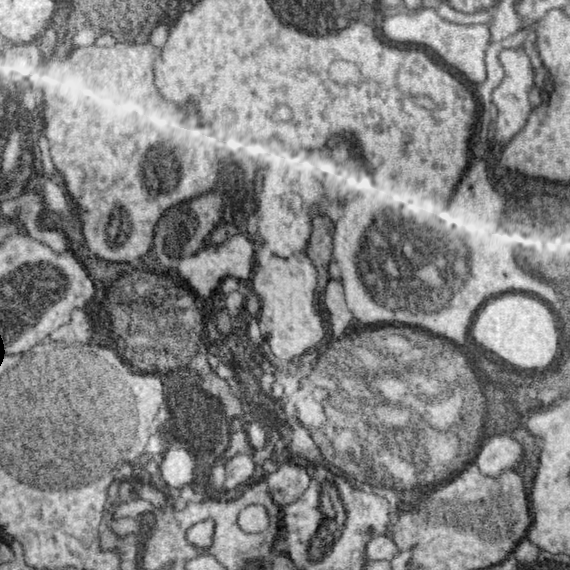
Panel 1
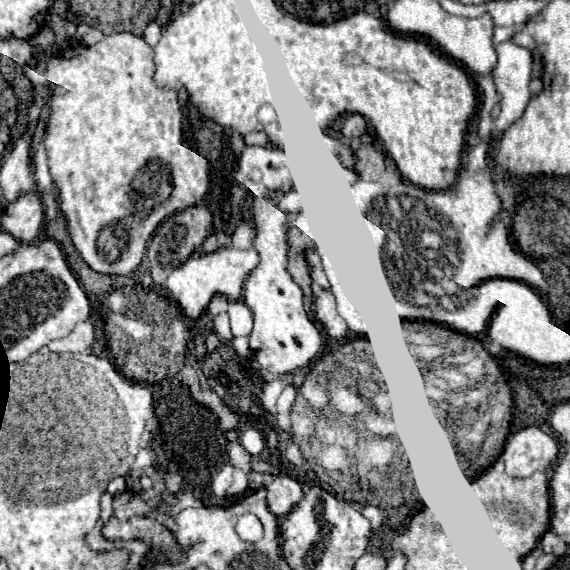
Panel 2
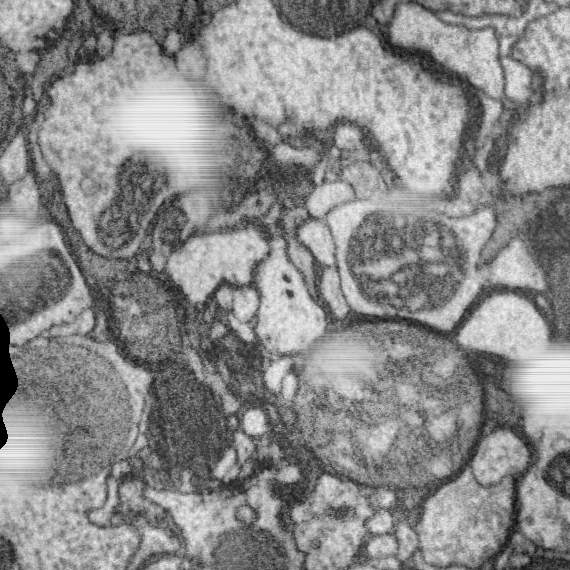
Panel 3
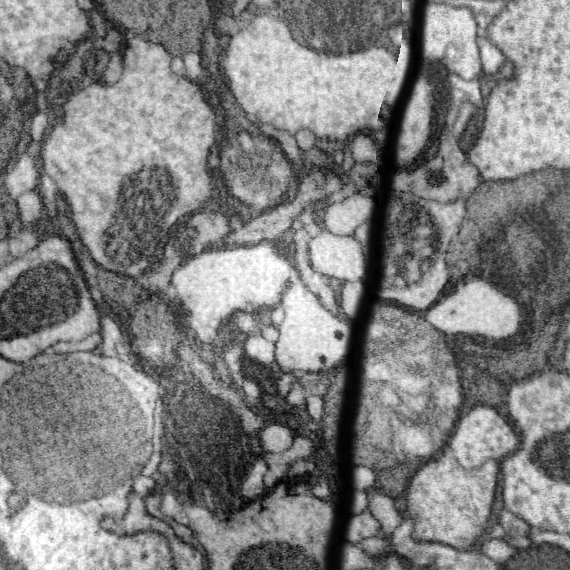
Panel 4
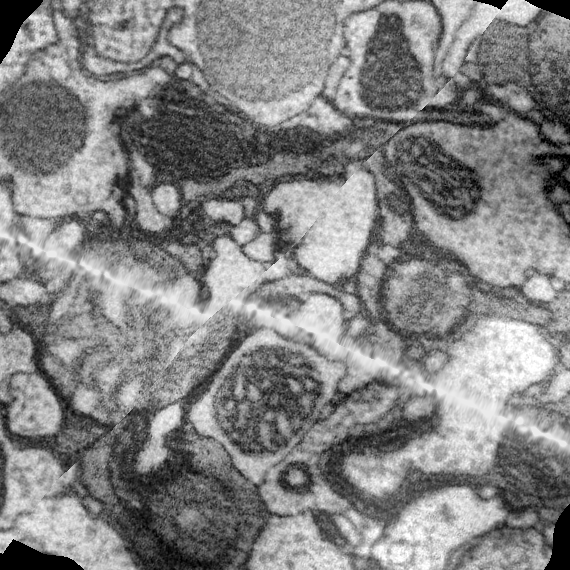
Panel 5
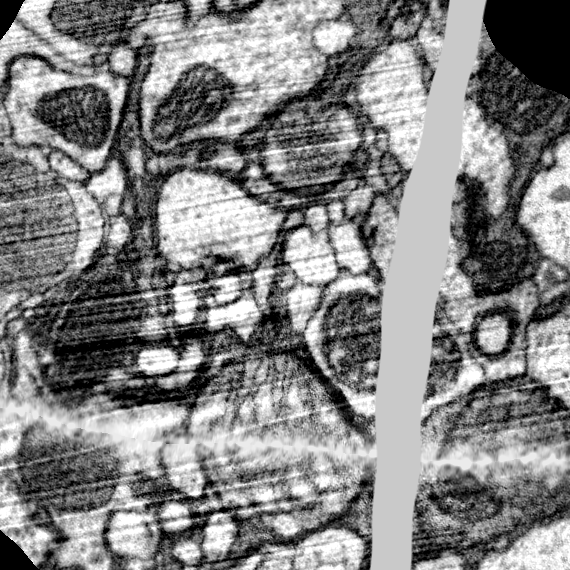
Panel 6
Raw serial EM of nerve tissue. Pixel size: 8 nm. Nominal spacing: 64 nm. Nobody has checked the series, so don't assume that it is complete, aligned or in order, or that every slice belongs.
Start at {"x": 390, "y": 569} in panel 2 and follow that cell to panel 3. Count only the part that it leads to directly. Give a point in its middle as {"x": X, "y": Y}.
{"x": 406, "y": 536}

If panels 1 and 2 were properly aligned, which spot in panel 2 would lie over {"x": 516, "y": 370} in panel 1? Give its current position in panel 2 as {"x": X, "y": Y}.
{"x": 539, "y": 366}

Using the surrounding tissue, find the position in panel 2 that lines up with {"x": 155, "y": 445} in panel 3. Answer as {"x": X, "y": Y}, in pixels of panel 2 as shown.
{"x": 155, "y": 459}

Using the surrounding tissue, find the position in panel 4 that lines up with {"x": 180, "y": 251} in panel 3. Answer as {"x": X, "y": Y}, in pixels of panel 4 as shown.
{"x": 192, "y": 269}

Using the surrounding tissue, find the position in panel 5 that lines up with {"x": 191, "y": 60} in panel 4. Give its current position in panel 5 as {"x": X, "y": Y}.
{"x": 549, "y": 292}

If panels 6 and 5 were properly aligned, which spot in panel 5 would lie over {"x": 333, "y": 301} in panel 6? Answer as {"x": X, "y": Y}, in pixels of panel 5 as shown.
{"x": 299, "y": 361}

